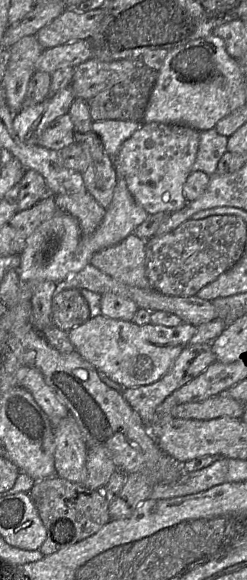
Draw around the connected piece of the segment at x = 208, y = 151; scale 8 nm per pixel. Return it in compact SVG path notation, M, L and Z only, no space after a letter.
M214 128L200 132L199 147L192 171L203 171L209 176L216 173L217 165L227 152L228 137L220 135Z

